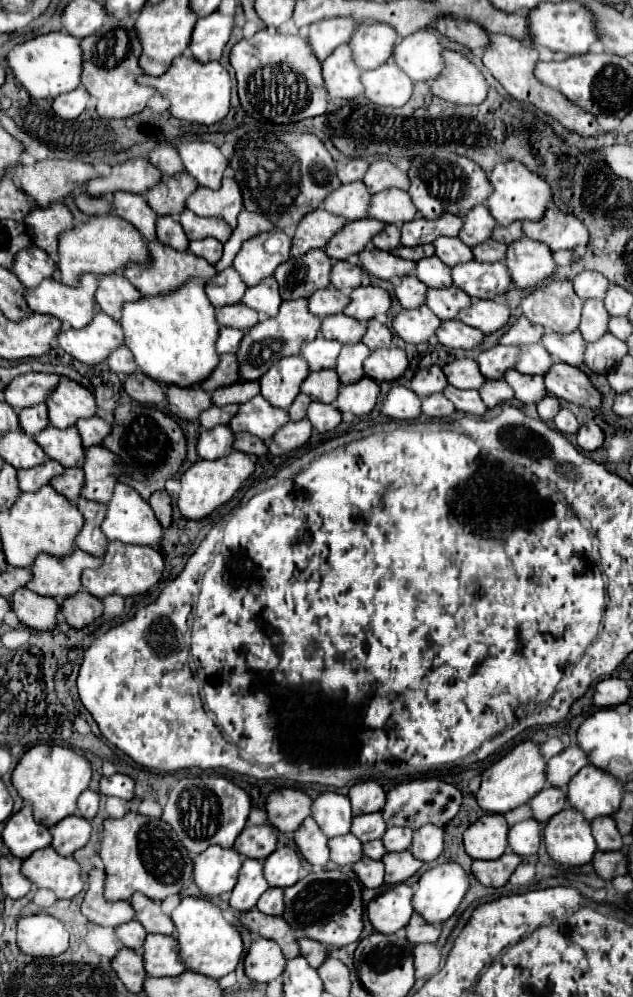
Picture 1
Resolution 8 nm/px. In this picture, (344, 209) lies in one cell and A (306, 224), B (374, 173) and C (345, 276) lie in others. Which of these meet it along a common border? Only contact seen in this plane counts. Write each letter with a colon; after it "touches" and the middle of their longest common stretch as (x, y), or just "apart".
A: touches (334, 213)
B: touches (366, 188)
C: apart

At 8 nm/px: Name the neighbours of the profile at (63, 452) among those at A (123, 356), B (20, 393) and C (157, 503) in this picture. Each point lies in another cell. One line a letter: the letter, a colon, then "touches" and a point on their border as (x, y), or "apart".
A: apart
B: apart
C: apart

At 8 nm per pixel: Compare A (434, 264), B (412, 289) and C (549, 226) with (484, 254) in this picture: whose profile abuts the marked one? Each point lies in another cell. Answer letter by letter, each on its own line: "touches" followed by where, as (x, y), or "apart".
A: apart
B: apart
C: apart

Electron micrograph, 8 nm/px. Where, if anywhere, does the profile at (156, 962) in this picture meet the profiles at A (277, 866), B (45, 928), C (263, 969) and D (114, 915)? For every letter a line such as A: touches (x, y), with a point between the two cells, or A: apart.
A: apart
B: apart
C: apart
D: apart

